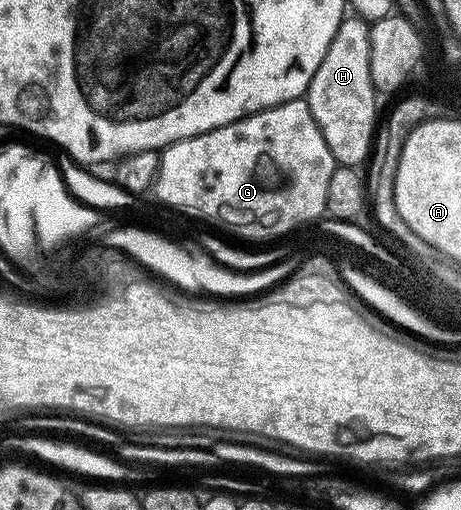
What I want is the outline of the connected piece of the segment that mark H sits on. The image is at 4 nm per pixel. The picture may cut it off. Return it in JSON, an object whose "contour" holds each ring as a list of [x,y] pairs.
{"contour":[[[343,18],[338,26],[336,37],[332,37],[324,53],[324,61],[320,61],[304,96],[308,109],[332,153],[335,164],[343,167],[361,168],[363,166],[362,162],[370,155],[370,142],[374,139],[374,122],[378,119],[379,96],[374,90],[374,82],[370,73],[370,29],[371,24],[365,19]]]}

